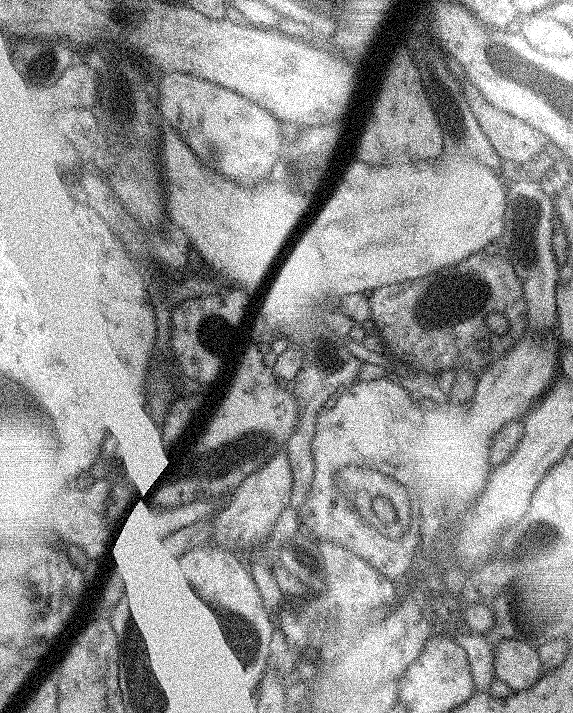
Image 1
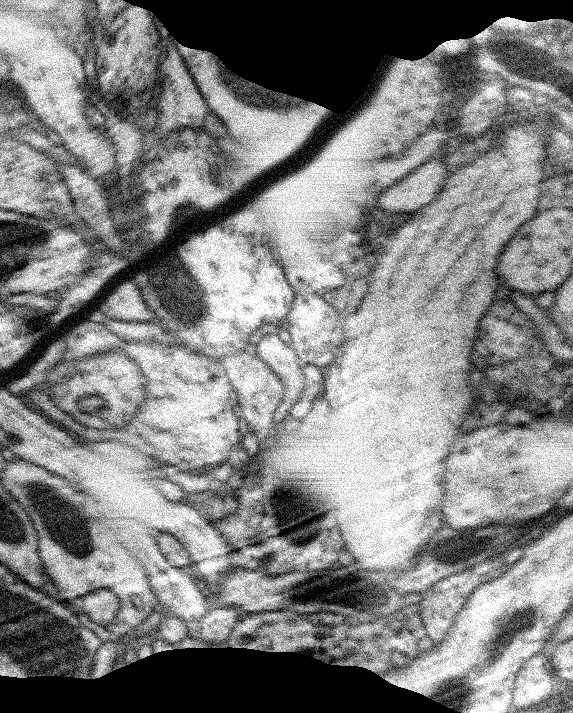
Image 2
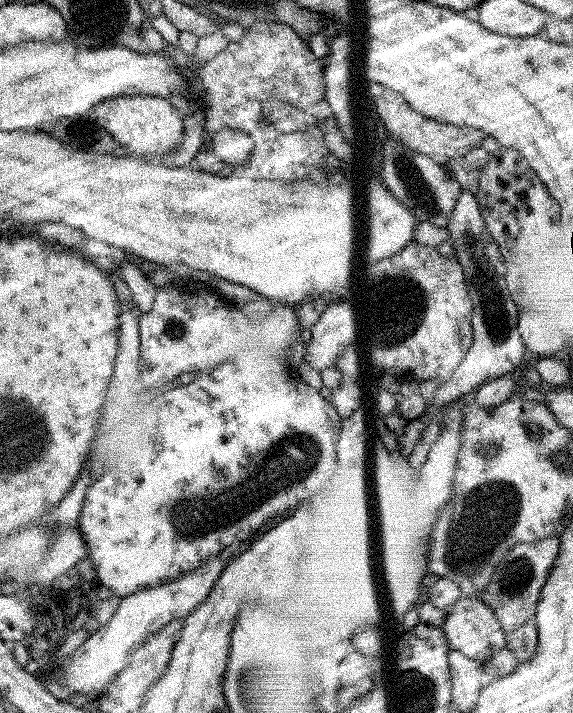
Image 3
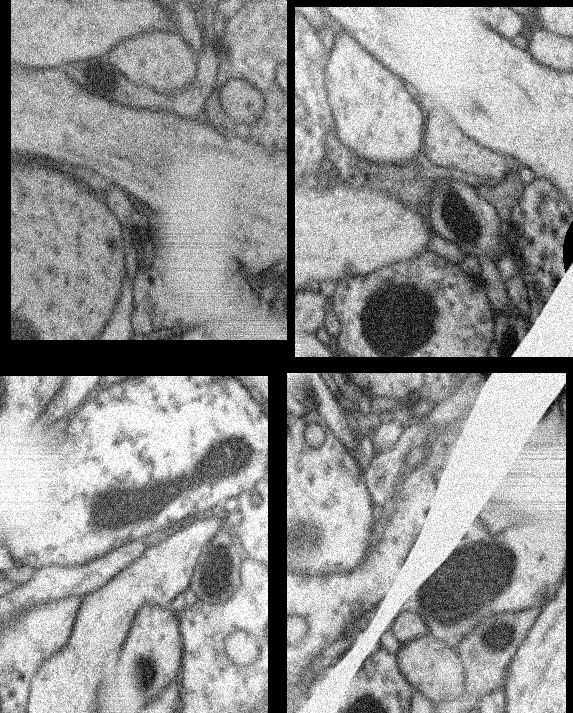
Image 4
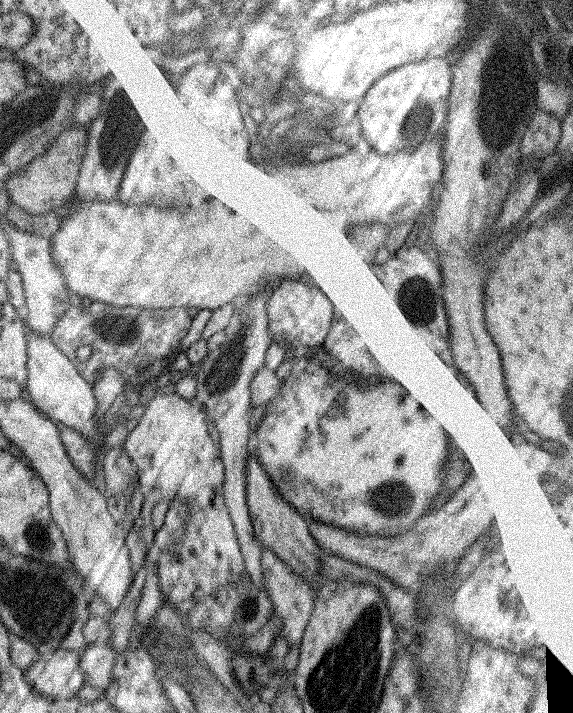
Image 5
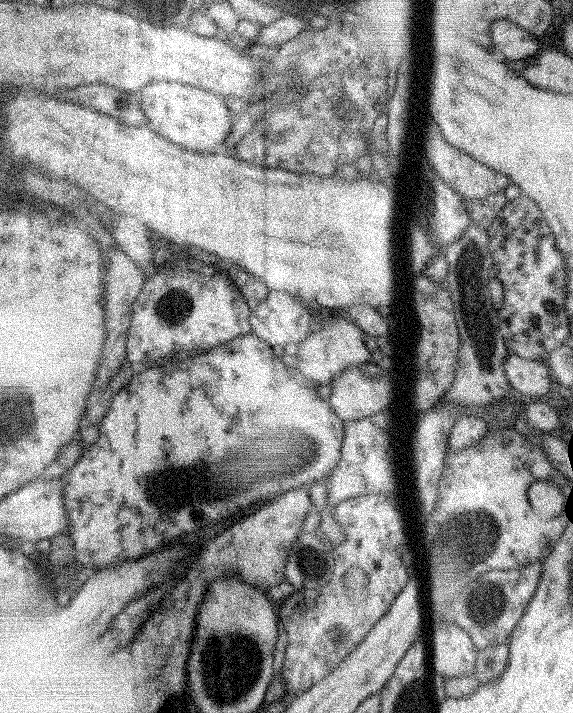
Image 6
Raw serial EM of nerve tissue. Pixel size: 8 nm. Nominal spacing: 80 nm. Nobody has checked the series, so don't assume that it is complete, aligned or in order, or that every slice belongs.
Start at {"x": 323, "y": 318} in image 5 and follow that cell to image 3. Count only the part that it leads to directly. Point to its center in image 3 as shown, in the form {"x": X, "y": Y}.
{"x": 278, "y": 331}

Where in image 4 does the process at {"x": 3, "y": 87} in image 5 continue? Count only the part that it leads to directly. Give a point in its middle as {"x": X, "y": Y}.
{"x": 564, "y": 55}

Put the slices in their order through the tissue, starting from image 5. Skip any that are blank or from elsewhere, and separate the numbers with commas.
5, 1, 2, 6, 3, 4

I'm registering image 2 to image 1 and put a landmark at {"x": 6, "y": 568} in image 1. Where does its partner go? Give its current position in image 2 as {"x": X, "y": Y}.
{"x": 150, "y": 47}

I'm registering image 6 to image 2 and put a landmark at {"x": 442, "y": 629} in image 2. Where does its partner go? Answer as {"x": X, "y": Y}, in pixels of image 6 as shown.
{"x": 502, "y": 174}

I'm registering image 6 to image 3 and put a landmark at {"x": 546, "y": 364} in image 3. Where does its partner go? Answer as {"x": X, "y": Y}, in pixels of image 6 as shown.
{"x": 528, "y": 403}

